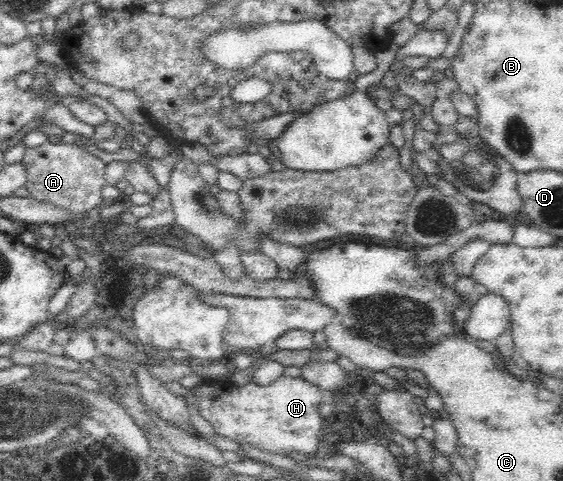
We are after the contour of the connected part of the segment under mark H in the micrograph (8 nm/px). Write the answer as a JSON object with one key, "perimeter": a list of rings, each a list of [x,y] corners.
{"perimeter":[[[285,376],[275,379],[270,385],[256,385],[251,381],[240,387],[234,386],[229,378],[222,378],[218,381],[212,378],[202,379],[189,389],[190,395],[198,404],[198,412],[212,425],[218,435],[237,443],[248,443],[266,453],[303,458],[316,454],[318,441],[324,432],[325,418],[319,414],[320,392],[321,389],[317,385],[304,378]]]}

